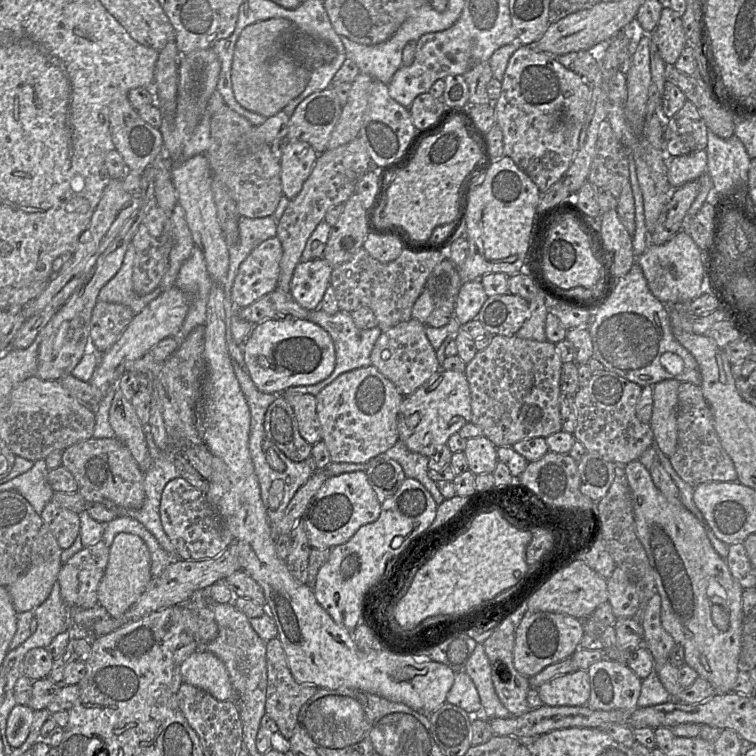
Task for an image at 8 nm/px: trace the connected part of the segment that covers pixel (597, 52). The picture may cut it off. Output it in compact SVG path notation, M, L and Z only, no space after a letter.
M602 41L589 50L570 52L557 56L566 68L580 75L588 84L601 84L601 60L608 48L608 41Z

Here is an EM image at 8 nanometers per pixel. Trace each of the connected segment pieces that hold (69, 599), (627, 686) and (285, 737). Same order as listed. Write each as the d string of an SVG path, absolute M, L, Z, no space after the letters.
M100 540L83 547L61 566L57 582L65 603L82 609L91 609L98 604L98 586L107 567L109 553L110 547Z
M607 658L587 669L590 696L587 706L594 710L635 711L642 680L626 665Z
M278 637L266 642L267 689L265 714L275 721L280 741L287 742L293 735L301 707L318 691L312 684L298 683L288 667L286 654Z

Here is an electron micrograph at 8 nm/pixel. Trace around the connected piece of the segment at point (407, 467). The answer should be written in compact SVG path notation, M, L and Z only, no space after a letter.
M398 440L392 448L375 458L389 458L397 461L402 466L406 477L416 479L423 484L437 505L446 500L440 493L436 482L428 476L429 457L410 451L401 440Z

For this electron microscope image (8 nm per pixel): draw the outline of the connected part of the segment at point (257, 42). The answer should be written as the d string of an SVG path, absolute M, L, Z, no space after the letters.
M283 17L253 23L242 31L236 43L231 73L234 95L242 107L269 118L305 90L311 71L294 59L289 46L303 34L306 33L299 32Z

